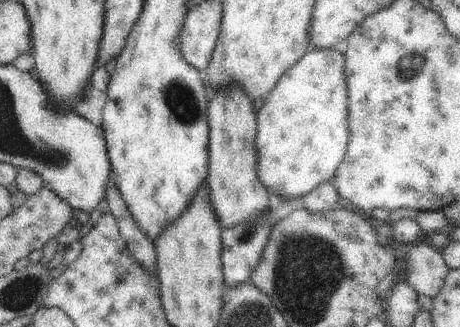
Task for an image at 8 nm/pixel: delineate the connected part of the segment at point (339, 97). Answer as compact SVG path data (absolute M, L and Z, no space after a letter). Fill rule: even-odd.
M312 47L298 62L290 67L276 83L276 86L267 94L265 104L258 112L257 124L259 126L258 134L256 135L256 148L259 150L259 177L262 184L267 188L268 192L275 193L282 197L298 197L302 198L308 194L314 187L317 187L323 182L332 180L334 171L338 168L338 163L342 162L348 146L348 89L345 79L345 54L341 48L320 48Z

